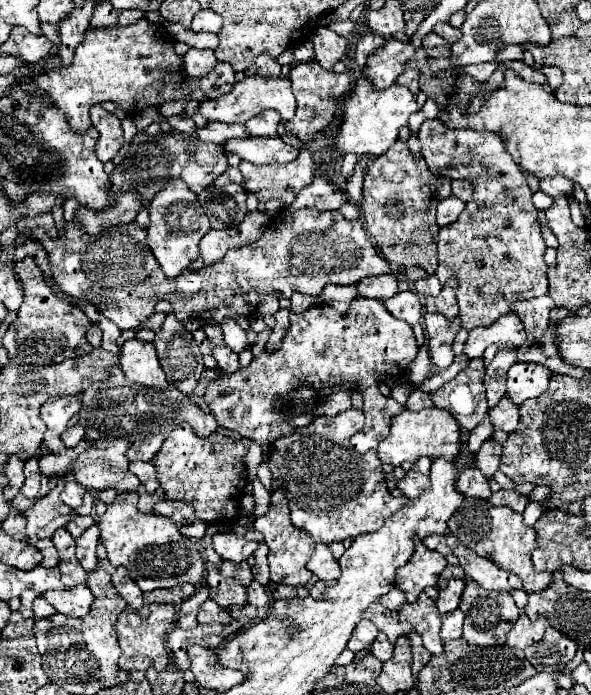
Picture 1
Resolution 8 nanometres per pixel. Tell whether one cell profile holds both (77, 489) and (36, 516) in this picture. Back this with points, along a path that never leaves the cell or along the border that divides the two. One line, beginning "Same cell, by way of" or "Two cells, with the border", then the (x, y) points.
Two cells, with the border (66, 479), (64, 489), (61, 493), (61, 499), (62, 502), (64, 502), (64, 504), (67, 504), (73, 511)

